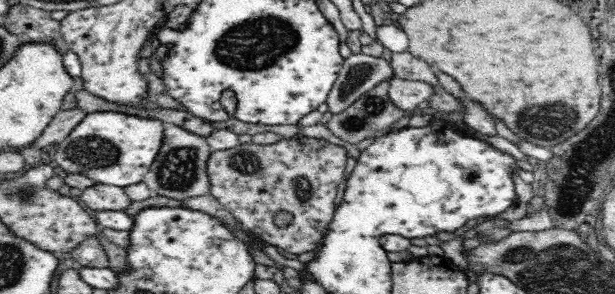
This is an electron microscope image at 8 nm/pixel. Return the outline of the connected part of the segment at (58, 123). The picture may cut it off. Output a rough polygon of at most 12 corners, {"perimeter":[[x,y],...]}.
{"perimeter":[[82,109],[60,110],[42,135],[28,145],[41,150],[62,143],[79,124]]}

